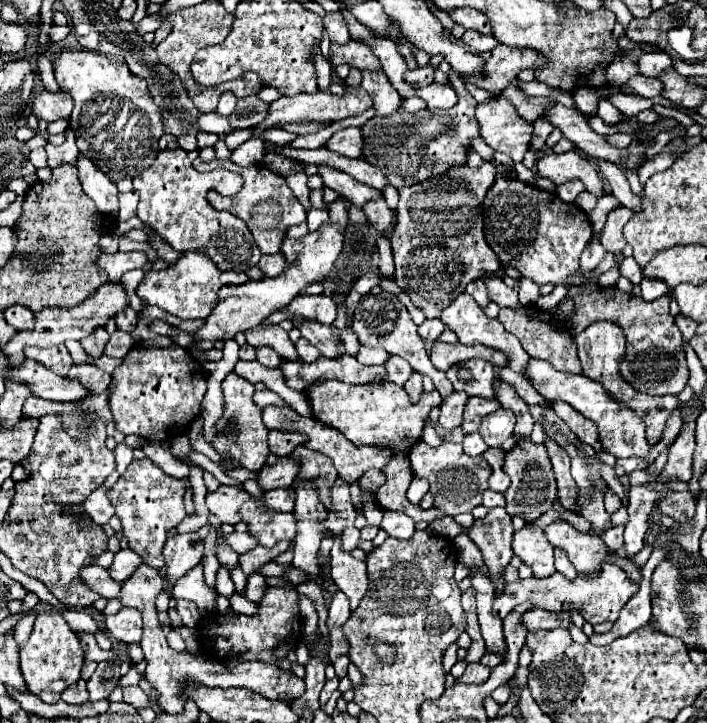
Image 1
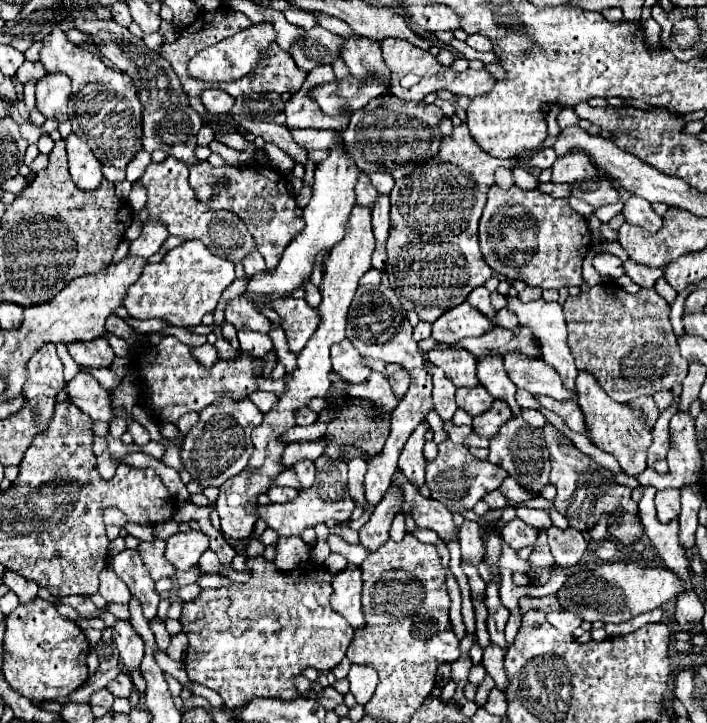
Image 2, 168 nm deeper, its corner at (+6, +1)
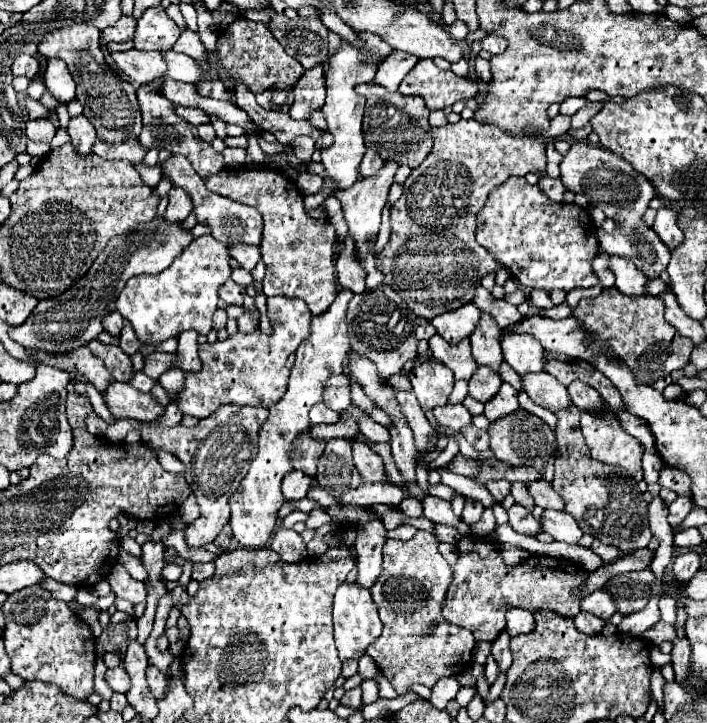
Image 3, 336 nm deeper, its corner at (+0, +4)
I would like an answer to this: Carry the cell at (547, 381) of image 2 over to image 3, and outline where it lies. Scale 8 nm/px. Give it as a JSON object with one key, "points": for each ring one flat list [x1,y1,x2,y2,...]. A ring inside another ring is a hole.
{"points":[[502,332,502,352,504,360,518,372,526,376,532,372,546,372,546,350,530,334]]}

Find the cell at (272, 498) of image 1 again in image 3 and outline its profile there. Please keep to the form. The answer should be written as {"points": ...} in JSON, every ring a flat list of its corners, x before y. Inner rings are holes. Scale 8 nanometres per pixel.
{"points":[[292,470,282,480,282,494,286,500,300,500,306,496,308,488,312,484,312,478,300,470]]}

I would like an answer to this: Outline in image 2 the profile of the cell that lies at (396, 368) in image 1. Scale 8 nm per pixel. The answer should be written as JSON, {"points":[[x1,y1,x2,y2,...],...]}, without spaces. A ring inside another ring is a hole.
{"points":[[400,369,398,373,390,375,390,387,392,387,392,391,394,391,398,401,402,401,402,397,406,395,408,385,410,385,410,375,408,375,406,369]]}

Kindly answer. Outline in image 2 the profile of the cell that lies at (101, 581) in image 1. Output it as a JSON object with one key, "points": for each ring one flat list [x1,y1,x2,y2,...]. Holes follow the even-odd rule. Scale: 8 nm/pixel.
{"points":[[110,567,100,573,100,595,108,603,128,603,132,599,126,583]]}

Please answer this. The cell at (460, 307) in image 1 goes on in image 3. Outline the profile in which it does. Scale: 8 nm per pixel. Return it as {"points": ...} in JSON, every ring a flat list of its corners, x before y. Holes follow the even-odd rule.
{"points":[[470,302,458,310,450,310,446,314,436,316,432,324,446,342,460,342,462,338,468,338,476,330,480,314,482,312]]}

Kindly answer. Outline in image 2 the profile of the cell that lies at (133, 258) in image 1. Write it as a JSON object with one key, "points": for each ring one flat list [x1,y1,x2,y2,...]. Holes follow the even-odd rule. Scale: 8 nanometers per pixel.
{"points":[[148,219,144,223,142,235,132,241,130,245,130,253,136,253,140,257,150,257,154,253,158,253,158,249,162,247,162,243,168,239,168,229,164,227,162,221,152,221]]}

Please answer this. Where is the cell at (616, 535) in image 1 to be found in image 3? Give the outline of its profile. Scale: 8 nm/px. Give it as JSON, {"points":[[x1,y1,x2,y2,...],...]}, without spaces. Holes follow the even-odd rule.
{"points":[[594,540,592,542,592,546,590,546,602,560,606,560,606,562,612,562,612,560,616,560,618,558,618,548,614,548,614,546,606,546,606,544,602,544,602,542,598,542,598,540]]}

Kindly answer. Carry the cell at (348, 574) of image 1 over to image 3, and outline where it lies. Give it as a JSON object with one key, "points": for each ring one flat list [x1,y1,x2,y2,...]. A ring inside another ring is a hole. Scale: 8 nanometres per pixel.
{"points":[[344,582,334,596,334,638,336,638,336,648,338,648,338,658,350,660,350,658,360,658,366,648,380,636,382,632,382,622,378,618,378,610,372,602,370,590,364,586,358,586,358,582]]}

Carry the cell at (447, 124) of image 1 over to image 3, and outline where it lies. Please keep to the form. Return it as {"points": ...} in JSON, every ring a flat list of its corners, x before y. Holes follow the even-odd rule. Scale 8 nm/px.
{"points":[[368,82,368,84,358,84,356,86,358,94,366,98,366,112,364,112,364,142,366,148,378,150,382,160,392,160,400,162,400,166,410,166,416,168,420,162,430,154,432,142,430,142,430,124,428,124,428,114,426,104,418,96,404,96,400,92,388,92,382,86],[402,118,412,118,416,120,416,130,396,130,402,126]]}

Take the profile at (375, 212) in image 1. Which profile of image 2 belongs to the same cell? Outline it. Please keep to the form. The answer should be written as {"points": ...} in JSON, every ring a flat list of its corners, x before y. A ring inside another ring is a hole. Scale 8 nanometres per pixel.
{"points":[[360,173,358,175,358,183,356,183,356,199,360,205,370,205,374,207,374,199,376,199,378,191,374,189,374,185,370,183,368,173]]}

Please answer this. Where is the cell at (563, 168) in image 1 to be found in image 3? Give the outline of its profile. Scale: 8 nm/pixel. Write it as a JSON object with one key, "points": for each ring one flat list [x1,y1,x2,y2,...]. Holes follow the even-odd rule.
{"points":[[574,142,560,164,560,180,568,190,576,194,586,194,588,202,594,208,600,208,608,218,618,222,616,232,600,238,600,248,604,252,630,258,638,266,638,270,642,270,642,274,646,274,646,278,650,280,658,278,666,270,670,262,670,250,664,246,658,234,642,222,642,214,648,202,656,196,654,186,648,182,646,176,638,174,628,162,608,152,606,148,590,146,586,142]]}

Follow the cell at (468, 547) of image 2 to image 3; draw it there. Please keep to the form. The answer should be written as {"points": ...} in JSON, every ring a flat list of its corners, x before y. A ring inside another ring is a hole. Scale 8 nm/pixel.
{"points":[[468,498,468,500,466,500,466,506,464,506,464,512,462,512,462,520,464,520,464,524,474,526,474,524,480,520,482,512,484,512,484,506]]}

